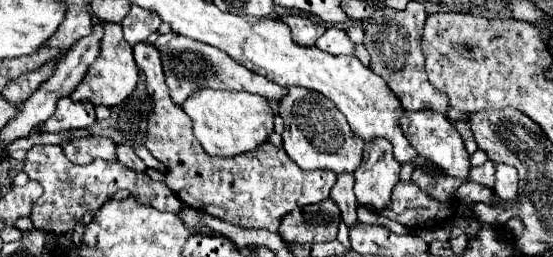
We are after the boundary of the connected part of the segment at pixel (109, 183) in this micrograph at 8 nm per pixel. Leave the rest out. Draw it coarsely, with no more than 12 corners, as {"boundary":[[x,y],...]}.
{"boundary":[[33,145],[23,171],[45,189],[33,225],[73,231],[117,189],[175,213],[165,183],[121,163],[87,167],[61,145]]}

